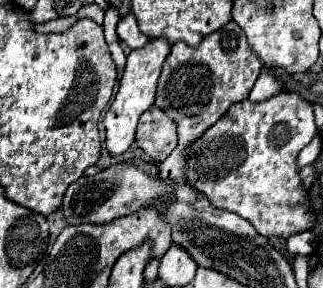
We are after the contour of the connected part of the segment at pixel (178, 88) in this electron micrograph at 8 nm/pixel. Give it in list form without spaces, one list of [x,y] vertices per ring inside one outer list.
[[[229,22],[225,28],[205,36],[197,48],[191,48],[185,42],[171,46],[159,76],[155,104],[171,120],[175,120],[179,128],[179,144],[173,154],[169,154],[167,160],[159,164],[161,182],[173,186],[187,184],[183,166],[187,164],[189,148],[229,110],[231,104],[241,102],[249,96],[259,74],[261,62],[255,54],[251,54],[245,32],[235,22]]]

